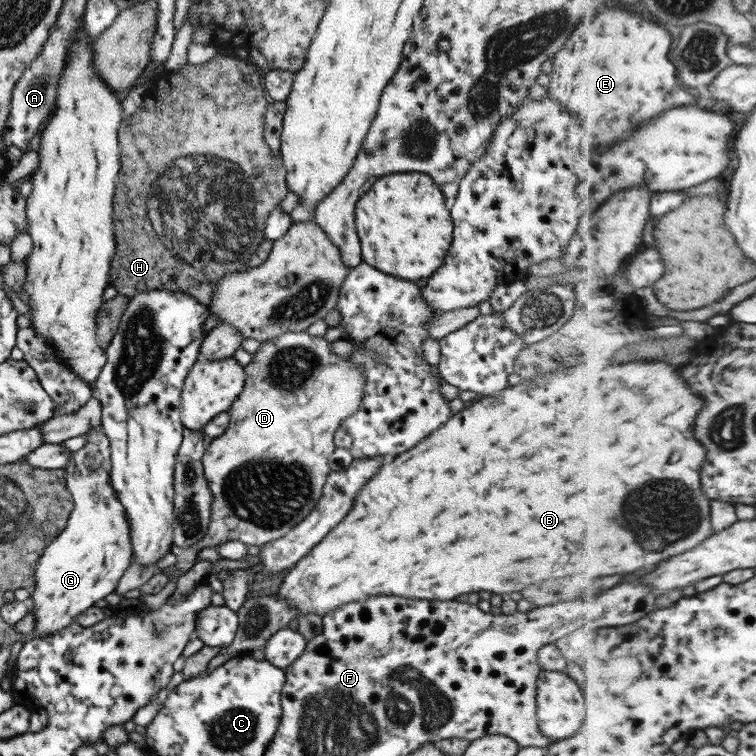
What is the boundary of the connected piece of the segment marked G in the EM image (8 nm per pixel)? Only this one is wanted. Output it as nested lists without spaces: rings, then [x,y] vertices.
[[[94,426],[85,436],[86,444],[70,454],[69,463],[63,468],[65,490],[71,496],[73,508],[64,530],[42,550],[35,565],[35,583],[30,589],[29,599],[33,602],[35,614],[35,626],[32,631],[38,632],[39,637],[53,634],[68,624],[75,623],[77,614],[93,606],[97,600],[103,600],[105,596],[113,593],[126,567],[133,562],[129,524],[124,508],[119,499],[115,498],[115,492],[110,486],[110,451],[107,437],[102,432],[101,426]]]

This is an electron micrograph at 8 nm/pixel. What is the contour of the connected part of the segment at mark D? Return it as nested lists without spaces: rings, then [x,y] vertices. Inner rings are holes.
[[[306,330],[301,332],[283,332],[278,337],[261,343],[256,352],[252,354],[251,360],[243,367],[245,380],[241,392],[227,410],[229,415],[227,428],[217,438],[211,440],[207,448],[205,448],[205,453],[201,456],[203,478],[207,482],[207,490],[209,490],[212,499],[207,534],[199,541],[201,548],[216,547],[217,544],[227,541],[239,541],[247,546],[251,544],[251,546],[259,547],[266,544],[266,542],[277,540],[291,530],[293,526],[301,522],[303,518],[306,518],[321,497],[325,480],[330,473],[327,458],[336,447],[334,445],[335,431],[341,422],[354,412],[357,412],[362,403],[364,384],[366,383],[364,372],[346,358],[343,358],[343,356],[331,352],[329,344],[330,342],[323,337],[311,336]]]

